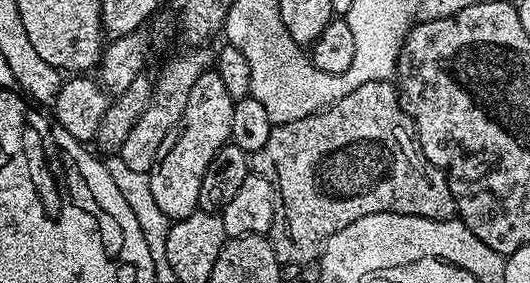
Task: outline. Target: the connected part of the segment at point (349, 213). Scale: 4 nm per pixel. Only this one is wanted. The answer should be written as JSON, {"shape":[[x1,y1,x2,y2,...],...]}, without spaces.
{"shape":[[390,80,364,82,364,86,356,86,352,94,344,94,344,98,326,105,320,112,296,118,296,122,273,125,268,142,264,142,262,149,256,153,256,160,257,171,268,178,280,205,280,214,275,215,268,233,279,264,300,263,306,266,309,260,317,261,329,236,368,214,395,212,434,220,452,220,458,211,445,174,428,162,423,154,418,133,414,131,414,120]]}

